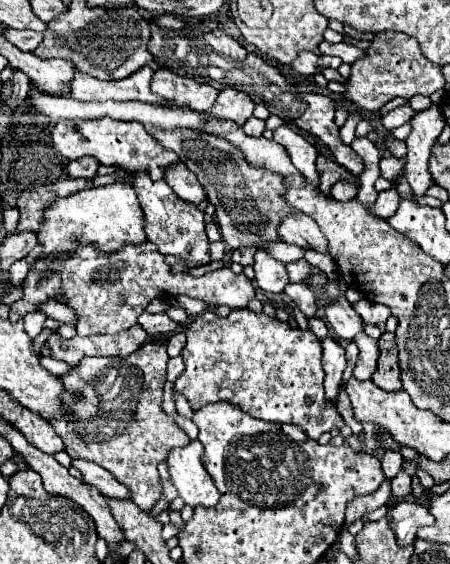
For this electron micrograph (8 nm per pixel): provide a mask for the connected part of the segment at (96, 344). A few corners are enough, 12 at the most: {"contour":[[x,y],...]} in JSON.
{"contour":[[133,329],[117,335],[47,339],[51,357],[127,357],[147,341]]}

